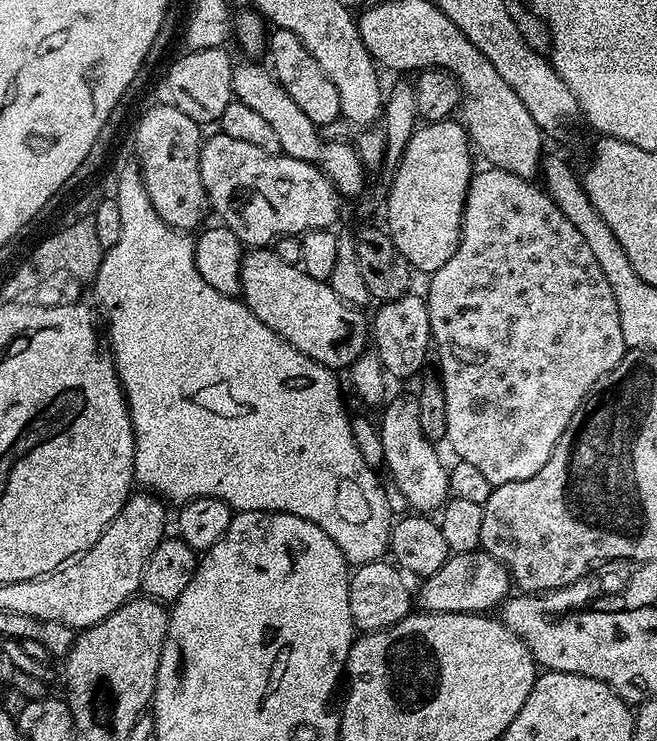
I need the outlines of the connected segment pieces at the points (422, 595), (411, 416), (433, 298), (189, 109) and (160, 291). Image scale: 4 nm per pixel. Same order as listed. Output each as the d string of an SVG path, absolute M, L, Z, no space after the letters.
M453 552L448 560L434 574L423 577L424 584L418 588L418 604L426 612L475 612L487 613L488 608L495 609L503 605L510 595L514 581L508 574L508 568L498 558L488 552Z
M415 395L396 396L387 401L383 405L380 420L378 419L378 427L380 429L380 437L382 438L382 454L384 455L383 467L388 468L388 472L392 475L391 483L396 486L398 491L402 492L409 509L415 510L420 514L432 514L444 507L449 499L448 491L448 468L446 464L440 461L437 445L432 444L426 434L422 434L422 425L418 419L418 402Z
M485 167L485 172L477 171L468 183L468 193L464 203L464 217L460 227L458 250L446 258L446 266L431 273L426 291L428 313L430 314L430 330L434 356L440 359L438 379L444 386L446 394L446 444L452 447L453 457L462 462L470 462L481 472L486 482L493 486L506 482L522 482L522 478L534 478L542 466L546 466L546 458L554 450L558 438L566 430L570 418L574 418L580 410L581 402L588 397L588 392L614 366L618 366L624 357L625 347L622 338L622 322L618 322L618 302L612 293L610 282L606 282L606 274L602 274L602 266L586 246L586 238L578 234L574 222L562 214L556 201L548 195L543 187L532 180L523 180L518 174L510 174L501 168Z
M227 47L188 50L168 68L167 99L195 124L215 125L222 118L222 110L226 110L234 98L231 84L234 59L228 51Z
M135 167L128 168L121 174L120 181L116 184L114 199L118 206L118 215L122 218L122 235L118 237L118 242L113 248L109 248L105 251L102 262L100 263L100 268L96 271L94 287L96 287L96 296L100 299L101 306L108 311L108 336L112 339L110 355L116 365L116 376L119 378L121 386L124 387L124 397L128 403L128 413L130 414L130 422L132 423L134 436L132 474L135 483L139 485L141 489L147 490L149 493L155 494L168 502L171 502L171 500L176 500L175 502L187 502L194 498L213 496L222 502L226 502L236 512L285 512L286 514L294 514L298 518L306 518L310 522L314 522L314 526L322 526L322 530L326 530L326 534L330 534L330 538L334 538L334 542L343 550L344 559L348 561L349 565L359 566L361 564L369 564L375 560L385 559L386 553L389 551L388 539L392 533L394 515L390 506L387 505L385 485L380 485L379 482L376 481L377 473L366 462L362 462L362 454L358 454L358 446L354 442L354 434L352 433L352 425L350 423L350 412L344 409L344 400L340 397L340 384L336 381L337 373L331 368L314 362L314 358L302 354L297 348L290 346L290 342L286 342L278 334L274 334L274 330L270 330L270 326L258 322L258 318L254 318L254 314L245 306L243 299L237 298L236 296L227 296L218 290L214 290L214 286L210 286L210 282L206 282L206 278L202 278L202 274L198 274L198 270L196 269L196 246L193 237L189 235L187 231L171 228L154 210L154 206L146 194L144 180Z

